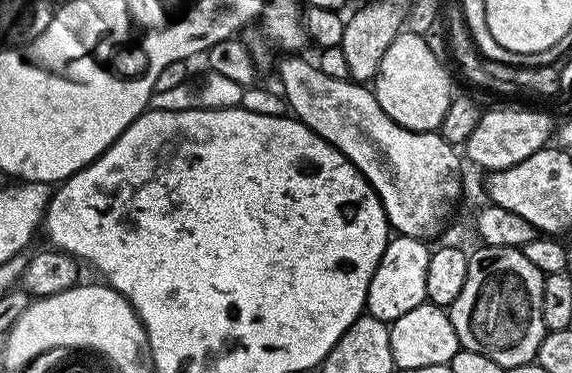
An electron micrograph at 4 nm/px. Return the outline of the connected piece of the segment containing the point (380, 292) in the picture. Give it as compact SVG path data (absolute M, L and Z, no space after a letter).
M395 234L391 238L380 257L380 265L376 265L376 273L372 273L372 281L368 285L365 310L369 315L389 325L394 320L404 317L404 313L416 309L416 305L427 302L426 282L430 253L431 248L416 237Z

